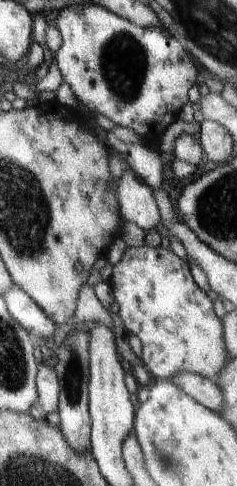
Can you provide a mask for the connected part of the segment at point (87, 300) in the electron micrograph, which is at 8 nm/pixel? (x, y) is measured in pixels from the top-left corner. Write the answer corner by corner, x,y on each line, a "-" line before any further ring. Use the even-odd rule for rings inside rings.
82,285
78,299
76,300
75,315
72,321
80,321
86,323
87,321
95,321
95,323
102,323
108,325
112,333
115,332
114,321
106,308
102,306
94,289
90,285

